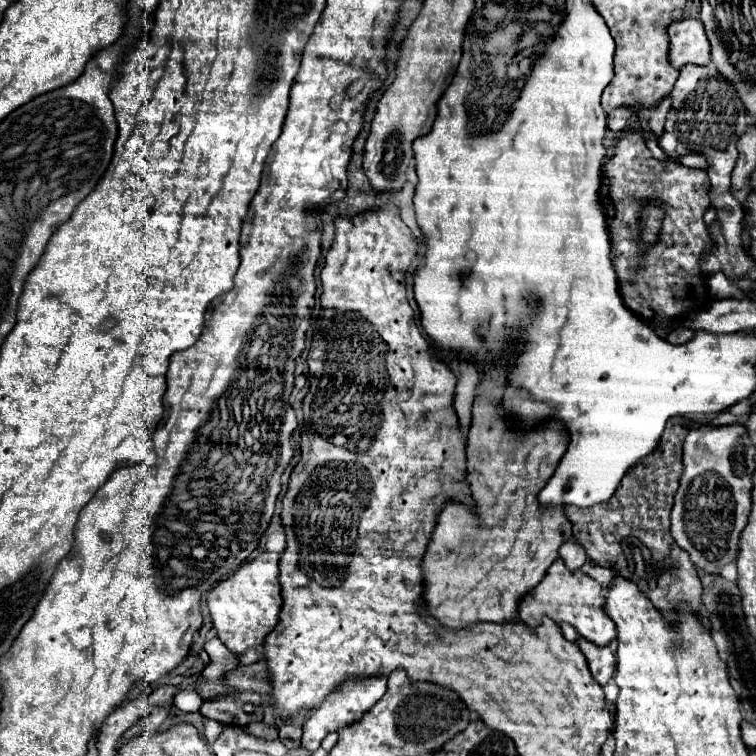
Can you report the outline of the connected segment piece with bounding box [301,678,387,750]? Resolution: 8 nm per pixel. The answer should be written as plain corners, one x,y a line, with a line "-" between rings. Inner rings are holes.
367,678
367,682
345,682
339,694
331,694
331,698
327,698
327,702
323,702
323,706
307,718
303,726
301,746
307,750
317,750
327,734
351,726
353,722
363,718
363,714
367,714
367,710
371,710
377,704
377,700
385,694
385,688
387,688
387,678

